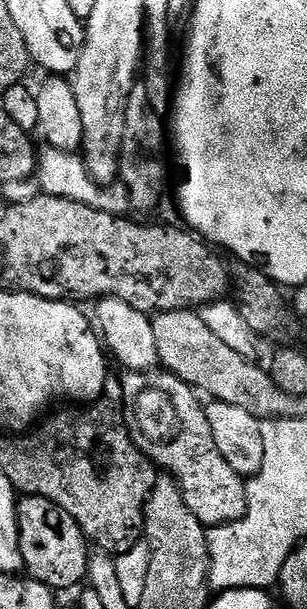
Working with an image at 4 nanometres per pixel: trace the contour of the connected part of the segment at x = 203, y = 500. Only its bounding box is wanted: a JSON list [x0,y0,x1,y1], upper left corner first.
[121,369,247,529]

